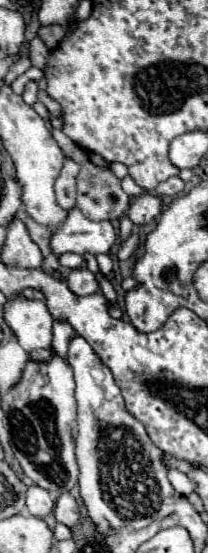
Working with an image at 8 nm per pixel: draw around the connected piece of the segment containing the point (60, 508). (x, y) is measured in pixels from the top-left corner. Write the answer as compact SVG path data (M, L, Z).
M62 493L62 495L58 497L58 501L56 501L54 513L56 513L58 523L64 523L64 525L68 525L68 527L74 527L76 521L80 519L78 501L76 501L70 493Z

